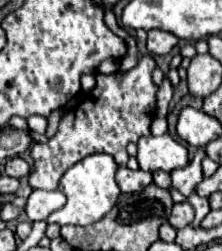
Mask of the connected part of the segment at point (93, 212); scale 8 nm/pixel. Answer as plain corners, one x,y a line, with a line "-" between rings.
94,153
84,157
82,161
78,161
76,165
72,165
62,181
60,181
60,191
68,197
66,205
58,211
54,211
48,217
48,223
58,223
58,225
90,225
96,219
102,219
118,201
120,189
114,181
114,173
116,173
118,165
114,161
112,155
108,153

